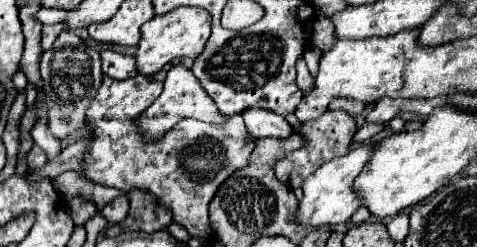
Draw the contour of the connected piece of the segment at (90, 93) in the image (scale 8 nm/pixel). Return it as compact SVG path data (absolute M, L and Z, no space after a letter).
M64 29L50 51L44 51L40 73L44 81L44 93L48 97L48 115L50 115L50 131L56 139L62 139L70 135L74 129L80 129L84 125L84 113L96 95L96 89L102 81L102 69L100 69L100 53L90 49L78 35Z

